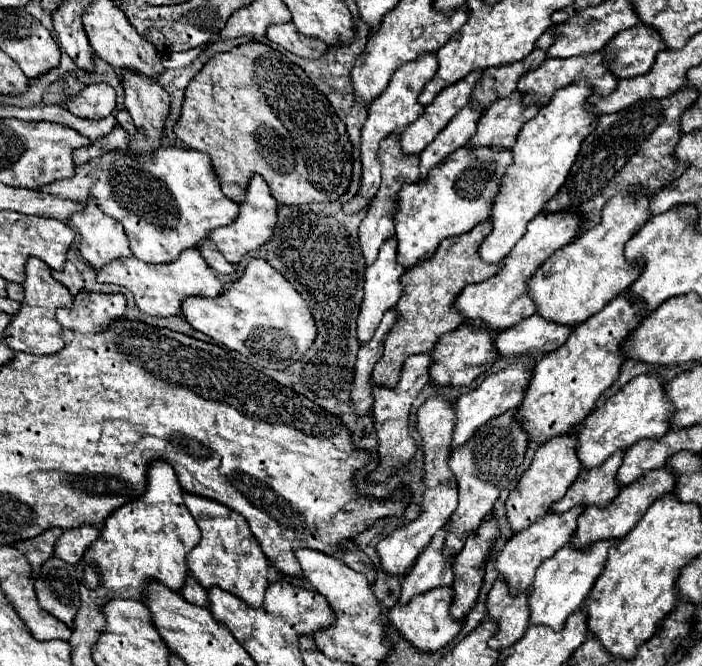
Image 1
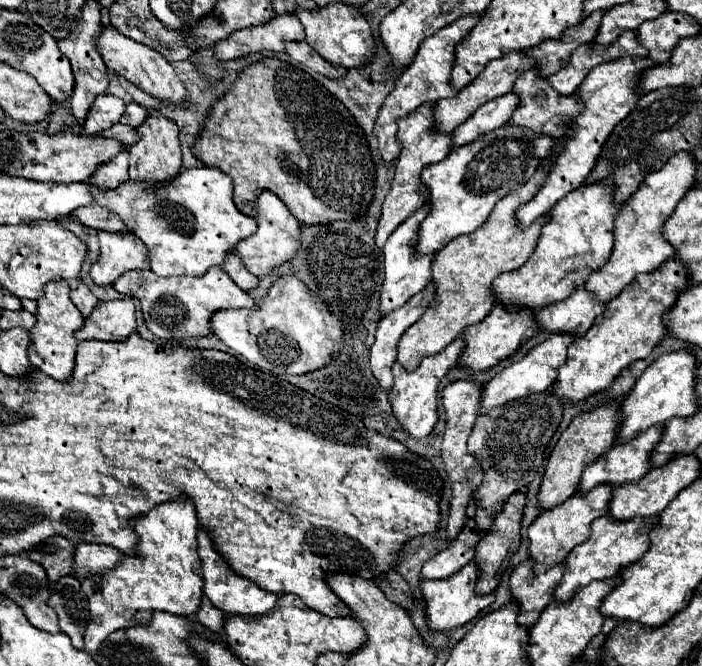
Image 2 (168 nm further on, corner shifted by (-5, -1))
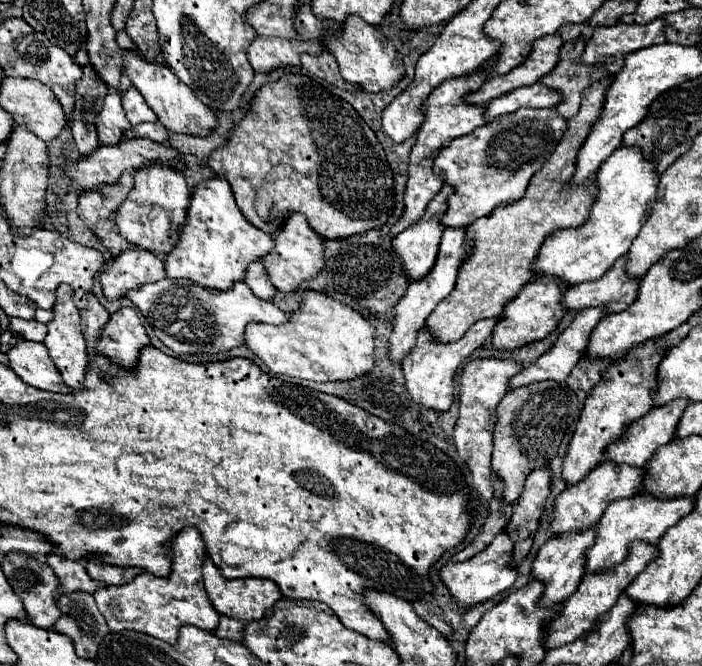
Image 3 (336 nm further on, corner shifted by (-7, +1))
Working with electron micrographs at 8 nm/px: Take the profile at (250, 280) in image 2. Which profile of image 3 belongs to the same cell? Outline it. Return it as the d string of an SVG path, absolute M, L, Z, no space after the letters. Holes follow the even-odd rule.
M254 262L250 264L250 268L246 270L246 280L244 280L252 292L256 296L260 296L262 300L272 300L276 296L276 288L272 286L270 278L268 278L268 272L264 268L262 262Z

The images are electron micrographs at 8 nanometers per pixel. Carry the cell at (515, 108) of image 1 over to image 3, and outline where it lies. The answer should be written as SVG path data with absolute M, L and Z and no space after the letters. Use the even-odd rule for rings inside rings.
M582 36L566 42L562 46L560 62L558 62L556 70L540 80L546 86L562 92L564 98L556 106L556 110L566 120L576 116L576 112L580 108L580 92L584 88L588 88L590 84L594 84L596 80L600 80L602 76L606 76L604 68L588 66L588 64L580 62L580 56L584 54L584 48L586 48L586 40Z

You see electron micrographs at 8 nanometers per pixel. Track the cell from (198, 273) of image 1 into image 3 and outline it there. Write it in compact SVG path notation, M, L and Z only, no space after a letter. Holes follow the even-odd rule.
M160 280L158 284L146 284L128 296L142 316L152 324L154 334L176 354L218 354L244 344L244 330L250 322L268 322L268 324L286 324L288 316L268 300L258 298L244 282L234 284L230 292L218 292L202 288L190 280Z

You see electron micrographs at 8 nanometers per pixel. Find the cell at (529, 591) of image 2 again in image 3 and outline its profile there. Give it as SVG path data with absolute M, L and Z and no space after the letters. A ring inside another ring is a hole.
M590 526L584 532L564 532L560 536L554 536L540 548L532 566L532 576L544 584L544 596L540 600L542 606L554 606L566 602L566 598L578 588L586 568L586 550L590 548L590 544L594 544L594 536L596 536L596 526Z

